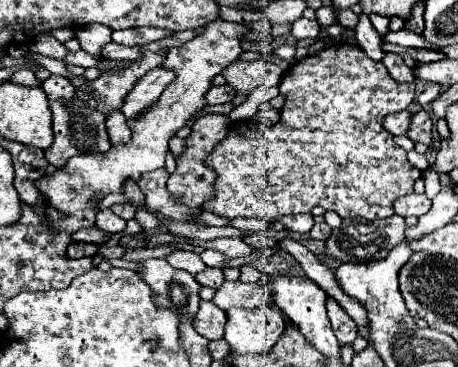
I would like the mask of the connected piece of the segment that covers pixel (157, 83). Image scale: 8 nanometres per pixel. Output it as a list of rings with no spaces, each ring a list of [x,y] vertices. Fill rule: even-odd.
[[[164,66],[148,70],[126,96],[126,102],[122,106],[124,116],[128,120],[138,118],[144,110],[148,110],[148,106],[152,106],[152,102],[156,102],[156,98],[160,98],[164,86],[168,86],[172,78],[174,78],[172,70],[164,70]]]

